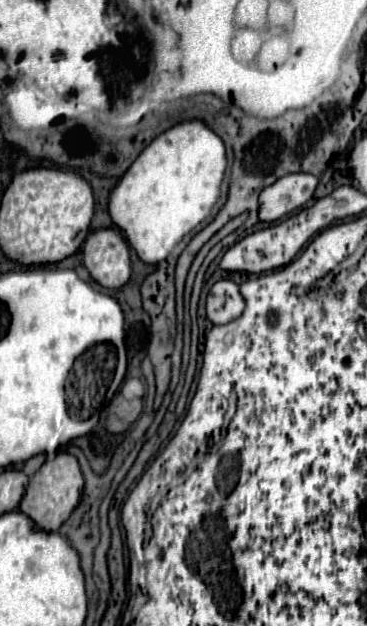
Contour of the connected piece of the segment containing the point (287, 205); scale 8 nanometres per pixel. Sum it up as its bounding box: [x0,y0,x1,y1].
[258,174,318,222]

